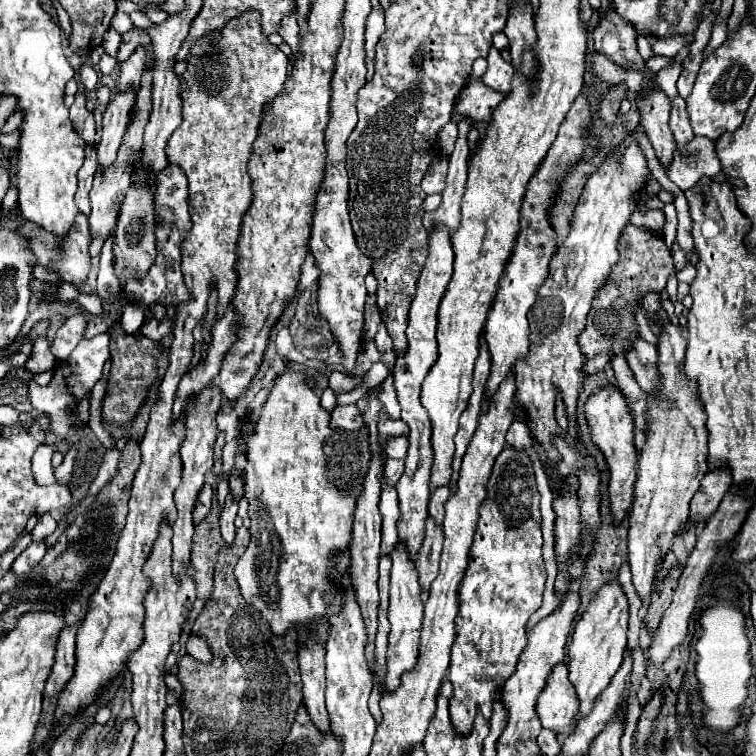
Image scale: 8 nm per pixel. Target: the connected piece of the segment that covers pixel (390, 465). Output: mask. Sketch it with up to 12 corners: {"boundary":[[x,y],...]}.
{"boundary":[[387,458],[386,480],[396,480],[404,472],[404,460]]}

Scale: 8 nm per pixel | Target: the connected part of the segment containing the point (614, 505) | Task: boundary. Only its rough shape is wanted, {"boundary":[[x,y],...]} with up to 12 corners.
{"boundary":[[619,388],[585,404],[609,468],[613,524],[633,502],[633,416]]}

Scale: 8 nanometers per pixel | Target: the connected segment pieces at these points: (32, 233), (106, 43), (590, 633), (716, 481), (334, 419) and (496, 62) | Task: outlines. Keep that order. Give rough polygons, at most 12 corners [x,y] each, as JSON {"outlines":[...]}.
{"outlines":[[[77,214],[67,236],[23,222],[31,250],[69,284],[87,280],[89,226]],[[109,28],[102,47],[107,54],[117,56],[121,34]],[[619,578],[575,624],[569,680],[581,714],[623,662],[629,604]],[[729,470],[707,472],[689,524],[707,522],[731,486]],[[355,404],[331,412],[331,428],[357,430],[363,418]],[[489,50],[489,68],[483,84],[509,92],[513,66],[501,58],[499,50]]]}

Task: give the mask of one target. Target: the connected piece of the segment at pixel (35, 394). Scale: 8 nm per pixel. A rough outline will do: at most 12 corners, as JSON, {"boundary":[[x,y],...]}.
{"boundary":[[111,333],[83,337],[47,386],[29,386],[31,404],[67,438],[65,414],[93,388],[110,358]]}

